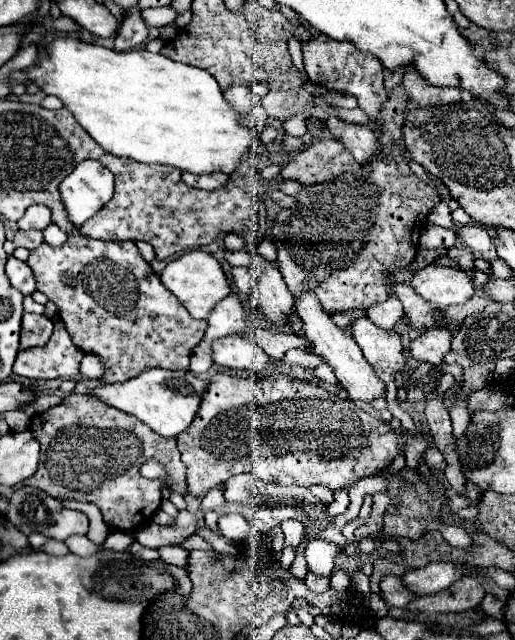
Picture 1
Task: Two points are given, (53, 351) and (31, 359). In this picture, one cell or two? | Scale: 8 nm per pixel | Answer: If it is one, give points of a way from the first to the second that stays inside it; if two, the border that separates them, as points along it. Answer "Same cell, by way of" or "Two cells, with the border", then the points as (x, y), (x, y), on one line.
Same cell, by way of (42, 355)

